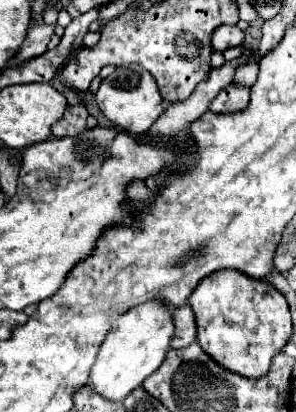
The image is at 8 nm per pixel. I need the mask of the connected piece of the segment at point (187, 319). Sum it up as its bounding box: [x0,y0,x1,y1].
[172,308,196,348]

